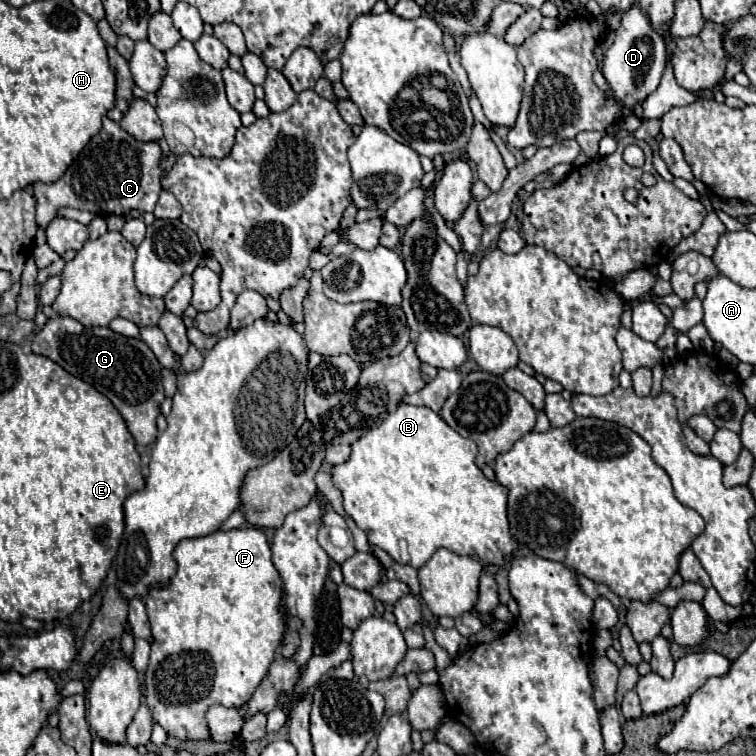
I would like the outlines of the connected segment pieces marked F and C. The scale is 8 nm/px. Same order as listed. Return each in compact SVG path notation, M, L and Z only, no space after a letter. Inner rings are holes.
M249 527L249 529L231 529L231 531L215 531L207 537L197 537L197 539L185 539L181 541L175 551L173 557L177 559L177 573L169 579L169 583L165 587L151 587L145 595L145 607L147 607L147 615L149 615L149 625L151 625L151 633L153 633L153 641L151 641L151 657L149 657L149 667L145 671L145 701L147 705L151 705L151 717L155 723L159 723L169 737L177 737L177 739L191 739L191 741L207 741L211 739L211 733L207 729L207 719L205 713L207 709L211 709L213 705L221 705L221 707L241 707L245 705L251 695L255 693L255 689L259 687L261 679L267 675L271 661L275 659L275 651L279 649L281 641L283 641L283 619L281 619L281 611L279 611L279 603L283 597L283 581L275 569L275 565L271 563L271 547L267 543L267 537L261 529Z
M103 117L103 129L85 145L65 175L53 183L33 183L37 199L37 225L45 229L59 207L73 207L97 215L123 215L131 209L139 213L153 211L163 189L161 175L175 163L175 157L163 155L157 141L137 141L119 123Z

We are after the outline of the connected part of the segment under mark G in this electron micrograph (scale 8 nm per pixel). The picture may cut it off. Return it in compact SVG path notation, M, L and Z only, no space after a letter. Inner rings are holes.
M71 317L49 319L47 325L33 339L33 353L49 357L67 373L87 381L103 393L127 423L139 447L151 445L157 437L155 419L163 397L161 365L153 351L141 339L127 339L107 327L85 327Z

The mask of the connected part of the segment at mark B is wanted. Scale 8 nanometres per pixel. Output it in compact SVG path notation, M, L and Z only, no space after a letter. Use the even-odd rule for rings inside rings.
M399 403L393 413L351 445L351 457L341 465L333 465L331 477L343 495L345 513L367 533L369 545L387 551L398 563L419 569L435 549L445 547L459 555L471 555L481 565L501 565L503 557L513 555L517 549L509 535L507 489L485 479L475 465L475 457L477 445L455 433L435 411Z

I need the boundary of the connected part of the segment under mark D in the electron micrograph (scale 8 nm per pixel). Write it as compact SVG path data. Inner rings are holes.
M635 3L631 9L627 9L627 13L623 13L621 27L617 29L617 39L605 53L603 75L611 87L609 97L615 99L617 103L625 103L629 109L633 109L635 103L643 103L647 95L657 89L665 63L667 53L663 37L655 33L655 29L651 29L647 15Z

